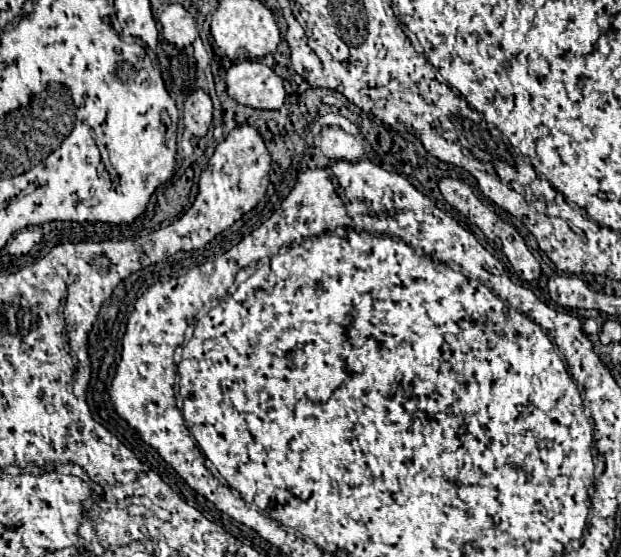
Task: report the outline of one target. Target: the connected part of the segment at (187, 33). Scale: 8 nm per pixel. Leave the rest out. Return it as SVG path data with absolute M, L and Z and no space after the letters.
M169 5L161 13L159 23L163 27L163 37L179 49L191 45L199 35L195 27L195 19L181 5Z

